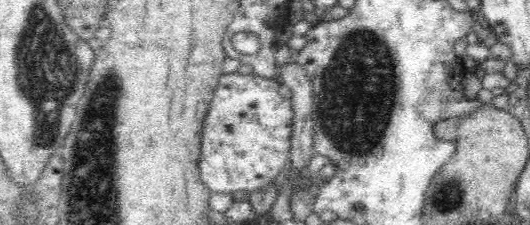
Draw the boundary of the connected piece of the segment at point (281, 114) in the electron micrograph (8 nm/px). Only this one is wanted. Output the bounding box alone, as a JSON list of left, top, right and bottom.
[198,73,294,194]

